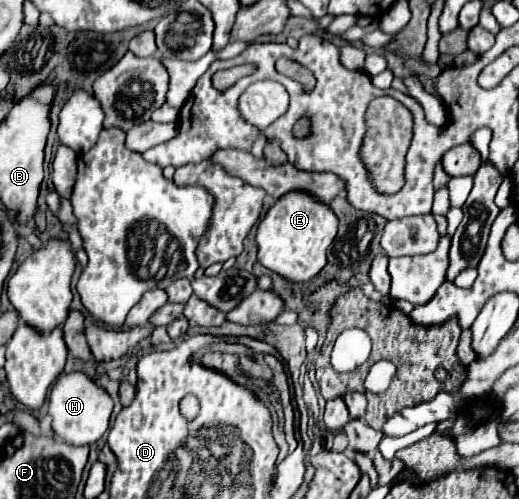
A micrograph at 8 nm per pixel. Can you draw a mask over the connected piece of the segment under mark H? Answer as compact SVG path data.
M68 373L68 375L60 375L50 391L48 415L52 417L52 431L56 433L56 437L76 447L92 445L106 433L110 425L112 399L102 387L98 387L84 373Z

